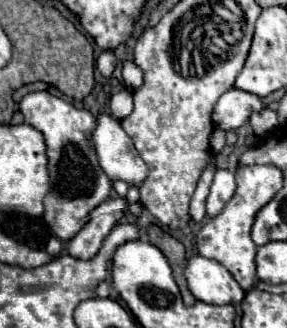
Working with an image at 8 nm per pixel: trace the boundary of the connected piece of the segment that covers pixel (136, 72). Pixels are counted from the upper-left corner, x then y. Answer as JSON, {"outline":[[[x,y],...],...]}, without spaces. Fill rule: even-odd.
{"outline":[[[124,62],[124,68],[122,68],[122,78],[124,78],[124,84],[130,92],[138,90],[142,86],[142,70],[134,64],[134,62]]]}

